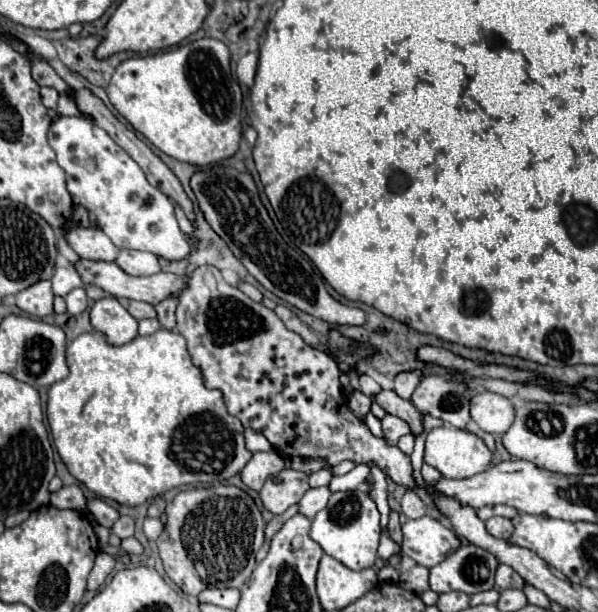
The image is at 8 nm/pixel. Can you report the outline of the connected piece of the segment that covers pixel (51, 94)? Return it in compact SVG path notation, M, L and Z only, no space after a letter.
M42 87L42 89L40 89L40 95L42 95L44 107L56 109L56 103L58 103L58 91L56 91L54 87Z

